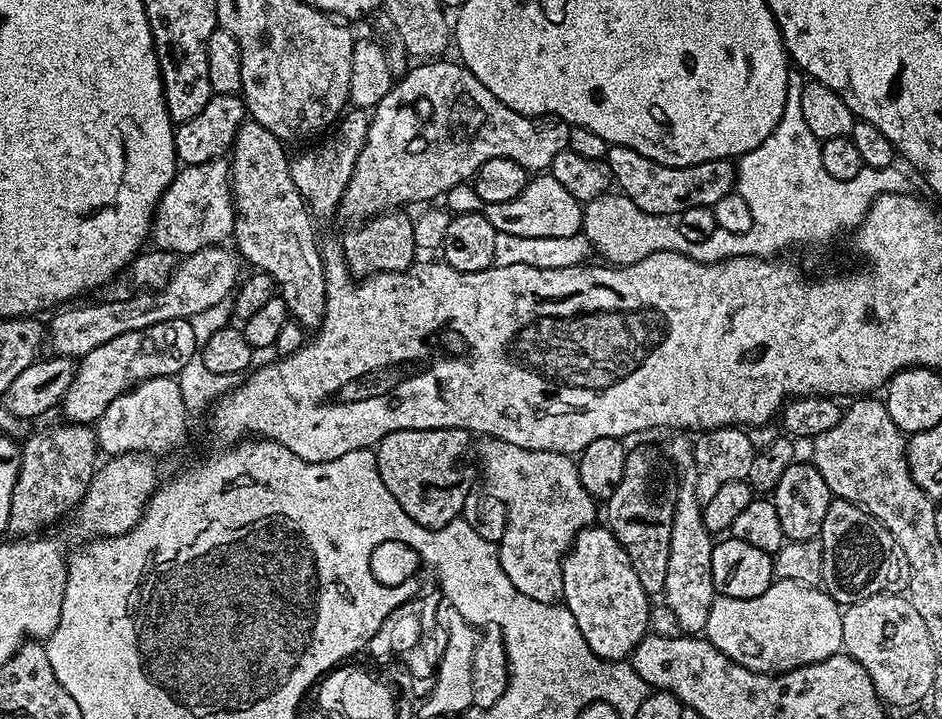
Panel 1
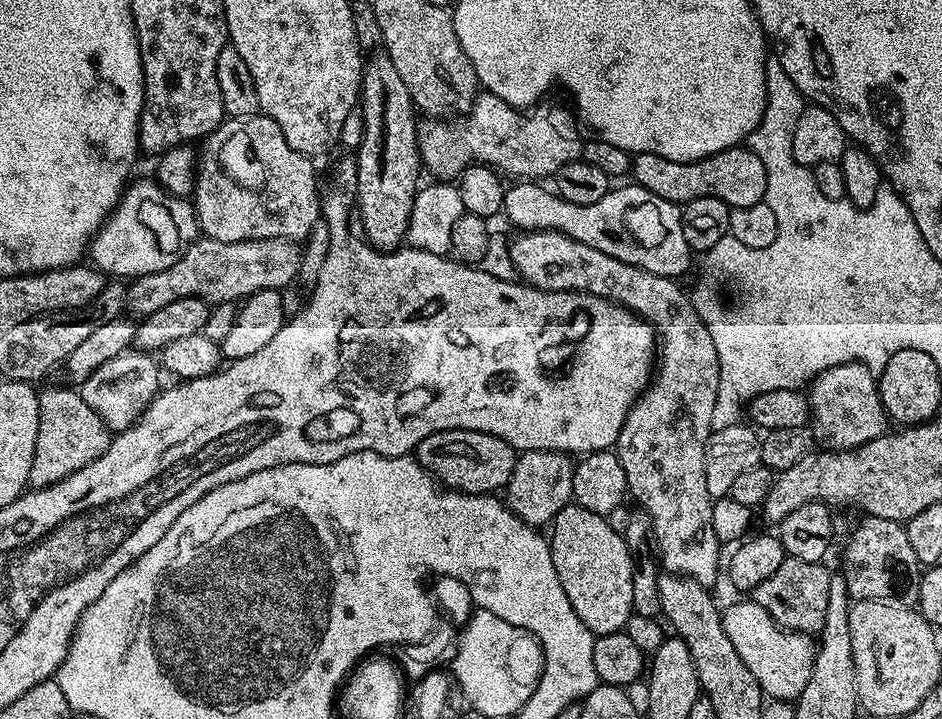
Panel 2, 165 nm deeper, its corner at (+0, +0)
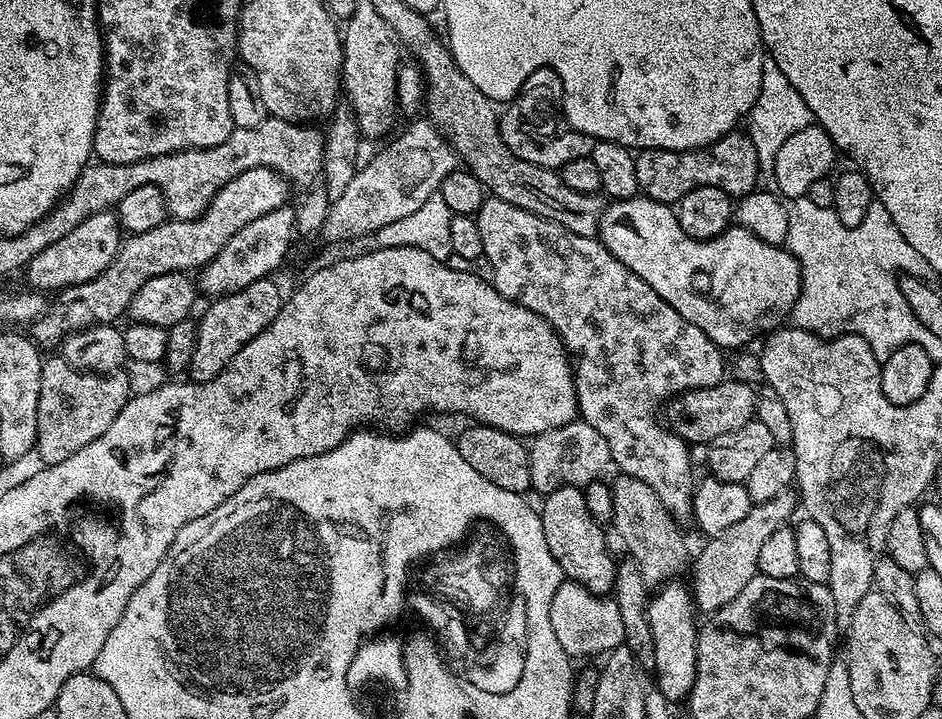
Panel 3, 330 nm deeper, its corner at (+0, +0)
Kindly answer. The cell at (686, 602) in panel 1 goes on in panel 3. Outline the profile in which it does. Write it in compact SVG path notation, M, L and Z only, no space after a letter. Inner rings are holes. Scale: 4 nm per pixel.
M493 195L484 199L475 218L478 234L482 234L483 256L492 267L490 283L506 298L526 306L526 310L534 310L534 314L538 314L547 324L551 324L552 329L560 335L560 341L563 342L569 357L574 358L572 371L576 378L576 404L579 419L594 426L594 430L598 430L598 434L602 434L602 438L606 438L606 446L610 446L613 465L617 469L620 467L619 471L623 475L633 476L646 482L646 485L650 486L655 494L658 494L659 501L669 511L669 514L680 522L684 522L686 518L688 520L693 515L694 479L692 480L691 452L693 449L670 427L665 426L662 420L662 425L660 425L660 420L656 417L656 408L663 409L670 400L680 396L681 393L696 388L712 387L724 380L726 376L724 373L725 353L710 338L706 338L706 334L702 334L702 330L698 330L698 326L694 326L694 322L686 322L686 318L682 318L682 314L678 314L678 310L674 310L674 306L670 306L670 302L666 302L666 298L661 298L646 282L642 282L642 278L638 278L638 274L634 274L634 270L622 266L622 262L618 262L618 258L614 258L614 254L610 254L610 250L606 250L606 246L600 243L599 239L574 234L570 230L566 230L566 226L558 226L558 222L550 222L530 210L522 210L522 206L513 206L510 202L502 202L502 198Z

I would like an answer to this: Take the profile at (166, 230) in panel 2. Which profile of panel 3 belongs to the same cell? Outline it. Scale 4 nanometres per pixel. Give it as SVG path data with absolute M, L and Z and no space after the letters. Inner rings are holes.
M115 211L94 214L86 218L86 222L74 226L74 230L66 234L66 238L54 242L54 246L46 246L42 254L34 254L34 258L30 258L26 269L27 287L48 294L51 293L51 288L59 290L82 282L90 282L110 266L121 243L122 229L116 219Z

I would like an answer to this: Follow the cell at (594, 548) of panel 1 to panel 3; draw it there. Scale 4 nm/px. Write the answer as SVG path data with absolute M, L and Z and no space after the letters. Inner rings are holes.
M562 486L543 497L544 505L539 505L542 534L546 534L546 546L558 562L565 577L580 583L594 593L604 596L616 587L617 557L608 553L608 540L604 537L605 529L590 514L586 507L586 498L581 489L574 486Z

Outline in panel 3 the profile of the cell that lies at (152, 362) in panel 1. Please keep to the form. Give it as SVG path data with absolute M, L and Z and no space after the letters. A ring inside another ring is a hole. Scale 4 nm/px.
M285 206L278 210L270 210L270 214L262 214L262 218L254 218L250 226L242 226L222 250L210 263L204 265L198 272L198 288L208 298L217 296L229 296L246 286L250 282L258 282L273 275L272 271L288 256L288 247L294 237L294 225L296 223L295 207Z

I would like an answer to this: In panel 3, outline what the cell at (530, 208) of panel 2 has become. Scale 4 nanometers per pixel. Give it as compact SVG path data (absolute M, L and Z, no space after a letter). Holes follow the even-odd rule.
M637 194L637 196L629 200L611 201L605 207L603 214L600 215L598 239L600 243L606 246L606 250L610 250L610 254L614 254L614 258L618 258L618 262L622 262L622 266L634 270L634 274L638 274L638 278L642 278L642 282L646 282L661 298L666 298L666 302L670 302L670 306L674 306L674 310L678 310L678 314L682 314L682 318L686 318L686 322L694 322L694 326L698 326L698 330L702 330L702 334L706 334L706 338L710 338L722 350L740 348L743 344L750 343L751 340L757 339L756 341L759 341L765 334L775 332L791 317L792 308L800 297L802 278L800 277L799 262L786 247L770 245L763 241L762 238L756 237L750 230L741 226L730 226L723 234L715 236L713 240L695 240L684 233L675 211L669 205L657 200L651 200L643 194Z

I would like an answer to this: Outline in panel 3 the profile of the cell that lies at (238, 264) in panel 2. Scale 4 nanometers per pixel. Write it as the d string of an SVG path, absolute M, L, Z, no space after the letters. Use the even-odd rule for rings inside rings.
M427 118L414 121L393 144L386 145L369 164L361 163L350 181L350 186L343 191L342 198L329 203L328 217L322 233L323 239L325 241L356 239L381 230L400 218L409 217L427 199L439 193L440 183L446 178L446 174L450 174L456 167L458 167L458 157L444 137L444 133Z

